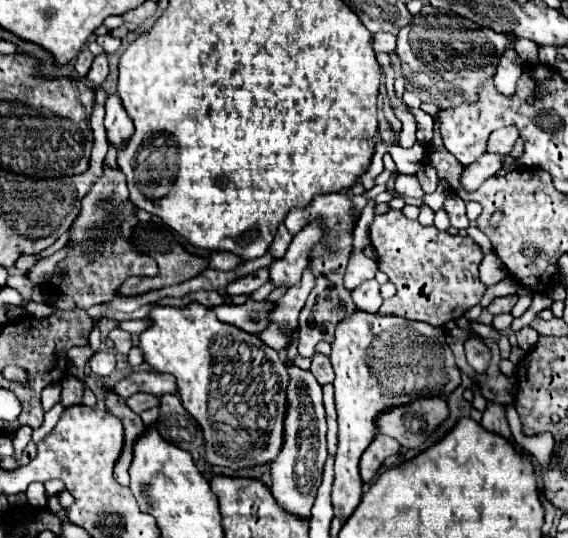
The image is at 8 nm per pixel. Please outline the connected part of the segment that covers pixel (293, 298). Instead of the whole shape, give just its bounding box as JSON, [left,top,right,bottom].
[257,269,313,351]

